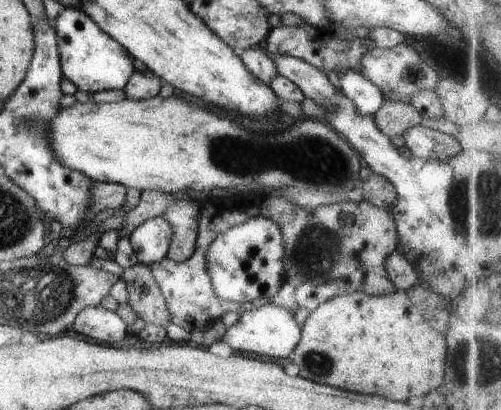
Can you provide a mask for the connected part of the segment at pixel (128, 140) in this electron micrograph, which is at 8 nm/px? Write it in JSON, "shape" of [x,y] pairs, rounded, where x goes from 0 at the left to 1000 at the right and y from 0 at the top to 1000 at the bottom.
{"shape":[[[317,232],[299,241],[265,244],[250,237],[246,244],[220,251],[154,251],[140,263],[120,263],[108,290],[100,295],[100,368],[120,390],[124,402],[144,410],[148,417],[172,424],[186,444],[206,441],[212,446],[234,446],[253,459],[273,459],[287,466],[305,461],[317,468],[353,473],[353,468],[405,468],[405,463],[425,463],[427,459],[461,459],[461,454],[485,454],[515,444],[537,461],[555,456],[589,454],[589,459],[607,459],[607,463],[639,463],[641,468],[693,468],[719,456],[717,400],[719,380],[715,371],[693,346],[693,339],[665,317],[649,295],[641,290],[601,290],[589,295],[579,310],[553,327],[521,327],[509,317],[489,312],[481,298],[469,298],[461,283],[445,283],[413,259],[393,259],[385,249],[365,244],[365,237],[341,232],[325,239]]]}

